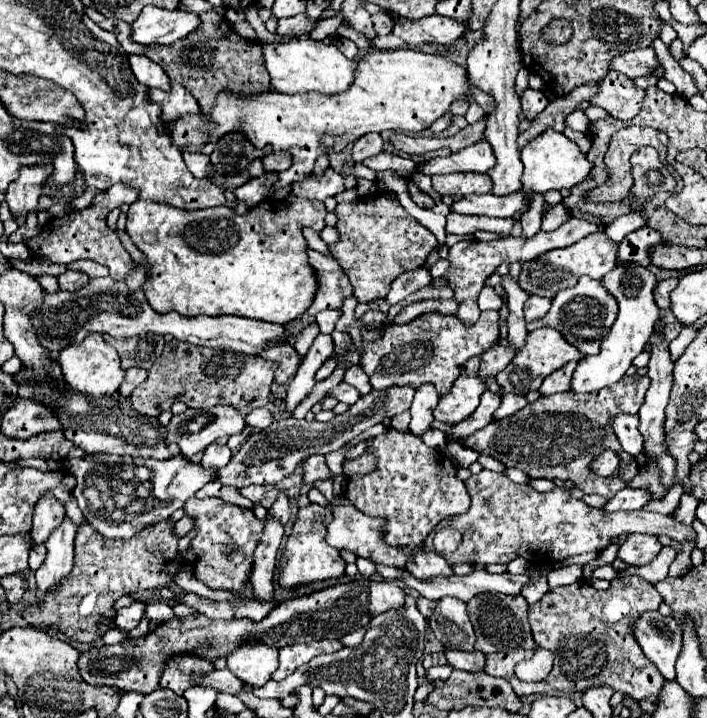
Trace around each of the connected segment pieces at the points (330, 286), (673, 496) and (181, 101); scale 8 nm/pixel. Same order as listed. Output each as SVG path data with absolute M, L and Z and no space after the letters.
M307 248L307 258L309 266L313 266L313 272L317 274L317 294L307 314L315 316L323 310L339 310L343 300L353 294L353 288L339 262L311 248Z
M680 484L674 485L661 500L650 501L644 509L647 511L658 512L664 515L671 515L678 507L680 497L684 494Z
M171 82L171 90L147 90L147 98L161 106L165 122L173 122L185 114L199 114L199 104L181 84Z

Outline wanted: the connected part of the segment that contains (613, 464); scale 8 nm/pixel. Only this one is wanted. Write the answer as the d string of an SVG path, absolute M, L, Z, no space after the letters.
M603 450L597 458L593 458L589 468L601 478L617 478L619 476L619 456L613 450Z

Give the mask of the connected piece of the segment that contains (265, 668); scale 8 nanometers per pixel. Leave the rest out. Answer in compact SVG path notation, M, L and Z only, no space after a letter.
M247 642L245 646L237 646L237 650L227 656L227 668L249 686L261 688L271 680L271 674L277 670L277 652L277 646Z

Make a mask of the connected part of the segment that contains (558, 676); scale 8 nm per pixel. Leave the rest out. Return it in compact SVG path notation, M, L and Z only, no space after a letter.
M627 576L611 582L609 590L595 590L589 582L579 580L569 586L549 590L537 606L529 606L529 624L535 644L555 654L551 674L541 684L523 684L515 678L513 668L517 662L531 658L533 652L504 654L496 651L485 656L485 672L511 682L517 696L529 694L569 694L585 692L595 686L609 686L615 692L623 692L635 700L645 696L657 696L665 678L659 670L641 654L641 646L633 638L633 622L647 610L659 610L661 594L643 578Z

